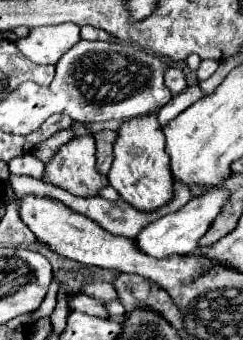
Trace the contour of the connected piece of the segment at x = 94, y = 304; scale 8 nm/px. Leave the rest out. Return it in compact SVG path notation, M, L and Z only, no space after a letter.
M68 293L68 307L74 311L82 311L94 317L108 317L106 309L102 307L102 303L98 299L92 299L88 295L80 295L80 293Z

